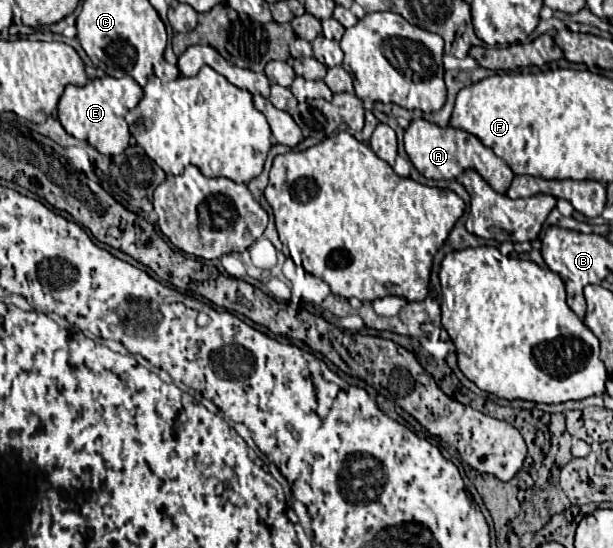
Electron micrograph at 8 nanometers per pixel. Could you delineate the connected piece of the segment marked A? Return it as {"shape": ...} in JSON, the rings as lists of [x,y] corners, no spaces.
{"shape":[[[425,119],[413,121],[405,131],[405,151],[415,169],[427,179],[457,179],[465,169],[475,169],[497,193],[505,193],[513,181],[513,171],[499,159],[493,149],[485,147],[475,135],[463,129],[441,129]]]}

